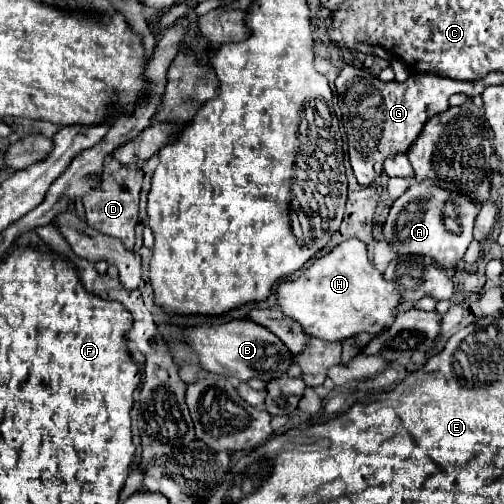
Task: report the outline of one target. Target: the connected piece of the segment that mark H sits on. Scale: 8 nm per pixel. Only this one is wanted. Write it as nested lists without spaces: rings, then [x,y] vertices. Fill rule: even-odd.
[[[349,238],[323,258],[313,258],[301,270],[299,278],[281,282],[277,300],[281,312],[297,320],[307,336],[343,342],[361,332],[379,336],[389,330],[397,316],[397,306],[401,304],[401,292],[397,284],[387,282],[381,272],[373,268],[365,244],[357,238]]]

